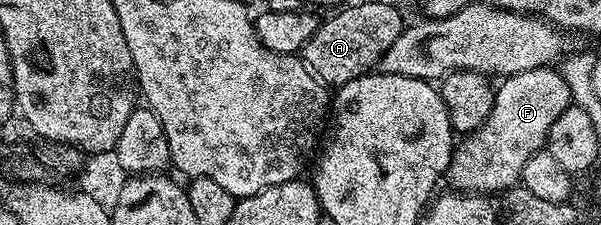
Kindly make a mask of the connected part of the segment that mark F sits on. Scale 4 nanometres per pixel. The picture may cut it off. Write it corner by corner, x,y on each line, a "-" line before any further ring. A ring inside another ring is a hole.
549,66
512,74
499,82
488,120
453,148
448,179
455,191
490,196
493,190
510,190
521,179
528,156
545,147
556,116
572,104
568,84
557,69

